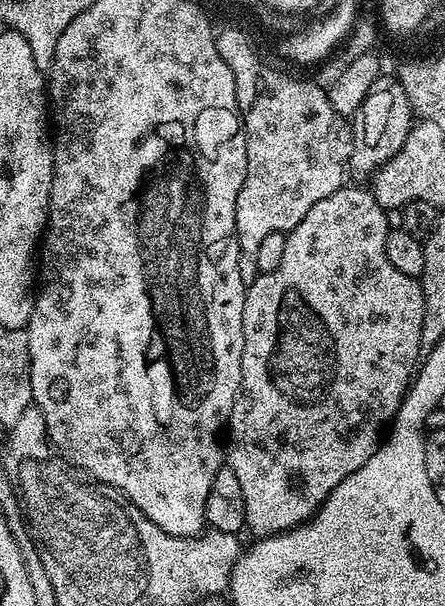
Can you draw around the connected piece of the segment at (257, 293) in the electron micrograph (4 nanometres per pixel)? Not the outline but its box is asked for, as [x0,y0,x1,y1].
[226,187,424,539]

